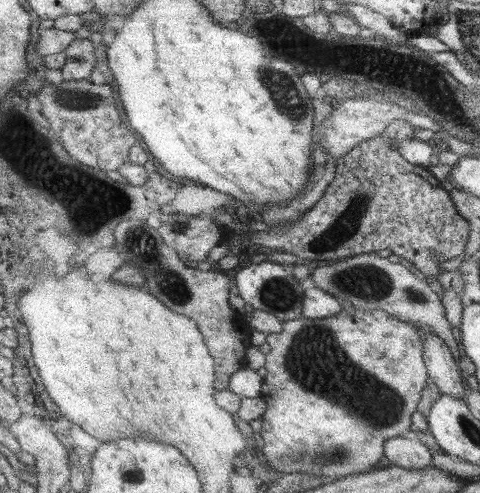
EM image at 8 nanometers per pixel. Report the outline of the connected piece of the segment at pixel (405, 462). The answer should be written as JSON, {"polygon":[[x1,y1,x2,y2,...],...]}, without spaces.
{"polygon":[[395,437,387,440,384,449,386,457,393,465,408,469,422,469,434,464,431,450,420,439]]}

